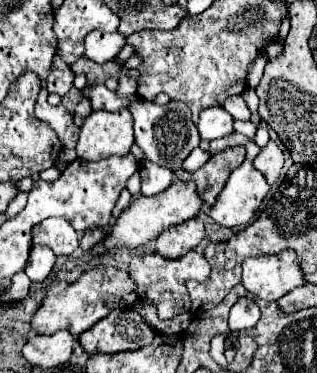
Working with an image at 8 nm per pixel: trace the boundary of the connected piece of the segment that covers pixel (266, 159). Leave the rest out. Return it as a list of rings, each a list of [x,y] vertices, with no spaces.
[[[269,141],[267,147],[261,149],[257,159],[253,161],[253,165],[267,177],[269,185],[275,185],[279,181],[283,163],[285,163],[285,155],[283,155],[281,147],[275,141]]]

